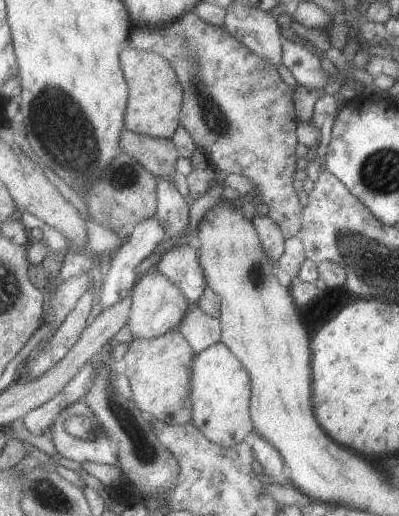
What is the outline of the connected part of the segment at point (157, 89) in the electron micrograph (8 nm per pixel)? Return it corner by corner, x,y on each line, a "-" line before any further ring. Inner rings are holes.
122,49
120,67
126,79
128,92
123,127
153,138
170,138
179,124
183,94
170,65
157,53

